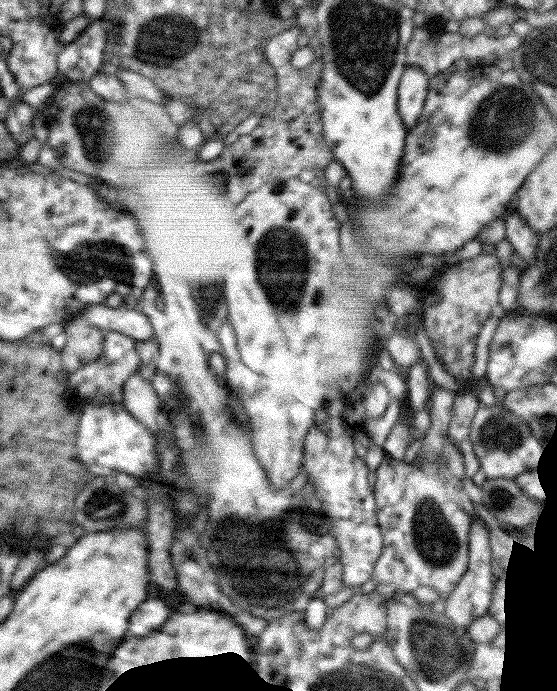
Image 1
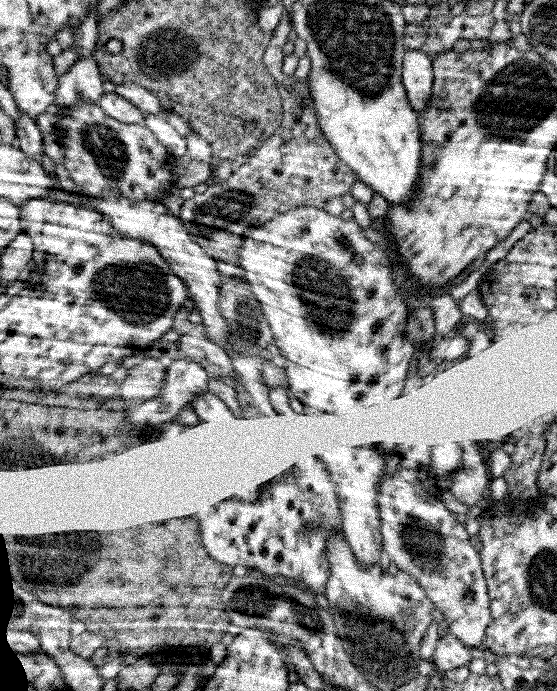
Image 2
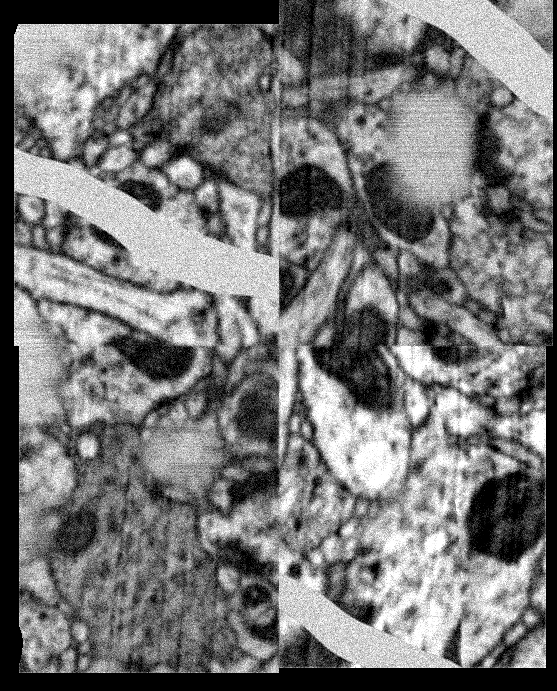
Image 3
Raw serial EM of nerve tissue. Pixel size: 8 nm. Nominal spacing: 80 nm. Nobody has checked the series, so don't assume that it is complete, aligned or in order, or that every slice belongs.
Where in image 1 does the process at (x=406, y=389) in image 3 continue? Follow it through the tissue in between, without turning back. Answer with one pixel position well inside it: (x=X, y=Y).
(x=411, y=87)

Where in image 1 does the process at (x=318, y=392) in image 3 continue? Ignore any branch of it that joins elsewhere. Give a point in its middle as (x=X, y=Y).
(x=366, y=41)

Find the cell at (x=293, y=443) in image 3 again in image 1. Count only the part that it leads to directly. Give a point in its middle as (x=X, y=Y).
(x=283, y=147)

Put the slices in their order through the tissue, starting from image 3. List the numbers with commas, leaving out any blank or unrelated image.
3, 2, 1

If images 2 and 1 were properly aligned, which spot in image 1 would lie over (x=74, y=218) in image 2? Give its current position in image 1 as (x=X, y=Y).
(x=43, y=189)

